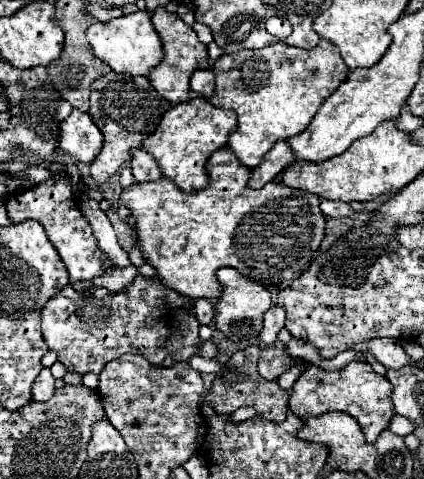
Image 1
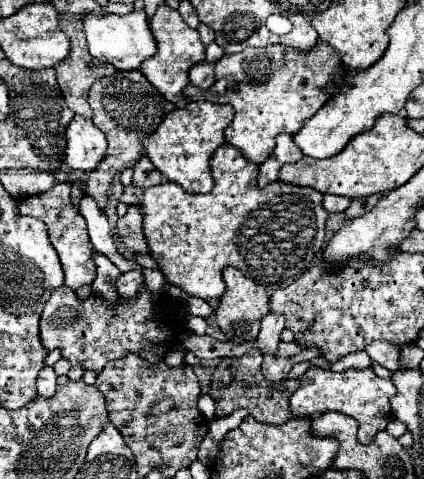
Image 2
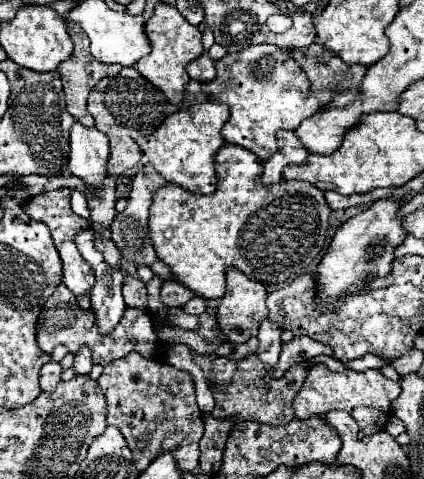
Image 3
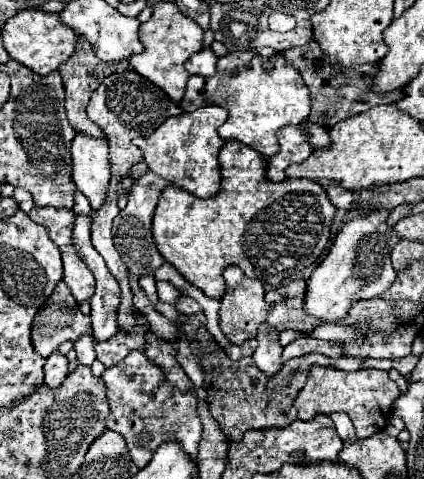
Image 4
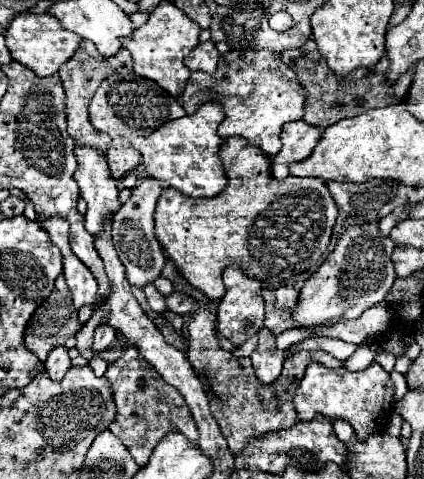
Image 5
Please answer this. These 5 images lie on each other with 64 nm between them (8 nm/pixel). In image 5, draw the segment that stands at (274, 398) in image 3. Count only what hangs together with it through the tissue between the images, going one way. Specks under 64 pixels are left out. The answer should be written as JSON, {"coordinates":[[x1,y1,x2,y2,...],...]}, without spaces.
{"coordinates":[[210,302,210,306,214,308,212,312,198,306,198,310,194,312,194,318,190,320,188,360,194,368,194,372,198,372,198,378,202,380,204,392,210,400,212,416,216,418,220,430,228,442,228,448,234,454,240,454,250,438,258,438,272,430,290,428,298,420,292,398,294,398,296,388,298,388,300,380,304,378,304,370,310,362,320,362,328,368,342,368,342,362,324,352,298,352,284,360,282,374,272,384,264,384,258,380,250,358,234,358,230,352,220,348,216,330,214,330,218,304]]}

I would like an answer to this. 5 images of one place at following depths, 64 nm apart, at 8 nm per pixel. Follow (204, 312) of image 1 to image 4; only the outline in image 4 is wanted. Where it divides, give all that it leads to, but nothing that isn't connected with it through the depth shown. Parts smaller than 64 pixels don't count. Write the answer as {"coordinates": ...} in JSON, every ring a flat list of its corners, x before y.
{"coordinates":[[182,296,178,302,176,302,176,308,178,308,178,312,182,312,182,314,198,314,200,312,200,306,198,306,198,302,196,300,192,300,192,298,188,298,188,296]]}

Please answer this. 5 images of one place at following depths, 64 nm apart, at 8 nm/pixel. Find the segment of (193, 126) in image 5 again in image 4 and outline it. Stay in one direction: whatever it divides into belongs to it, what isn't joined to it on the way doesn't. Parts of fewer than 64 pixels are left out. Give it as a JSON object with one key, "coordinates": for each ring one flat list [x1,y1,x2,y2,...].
{"coordinates":[[200,106,194,112,182,112,168,118,148,138,136,138,134,142,142,150,144,162,152,172,198,198,210,198,220,190,218,152,224,146,224,140,218,136,218,126,222,126,226,118,228,110,224,106]]}

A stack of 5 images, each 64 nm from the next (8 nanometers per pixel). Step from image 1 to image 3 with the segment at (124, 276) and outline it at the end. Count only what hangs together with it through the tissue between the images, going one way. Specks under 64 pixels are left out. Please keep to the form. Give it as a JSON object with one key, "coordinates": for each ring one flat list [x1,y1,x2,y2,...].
{"coordinates":[[126,276,122,282,122,296,126,306,142,306,146,308,146,286,138,276]]}

